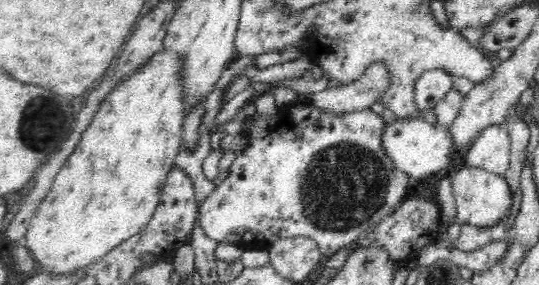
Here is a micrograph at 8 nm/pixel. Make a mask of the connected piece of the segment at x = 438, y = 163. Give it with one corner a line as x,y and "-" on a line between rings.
421,117
396,119
388,124
385,134
381,137
383,137
383,148
393,159
393,165
406,172
409,177
424,181
432,177
441,177
453,164
453,154
455,154
453,133
442,125
429,124

